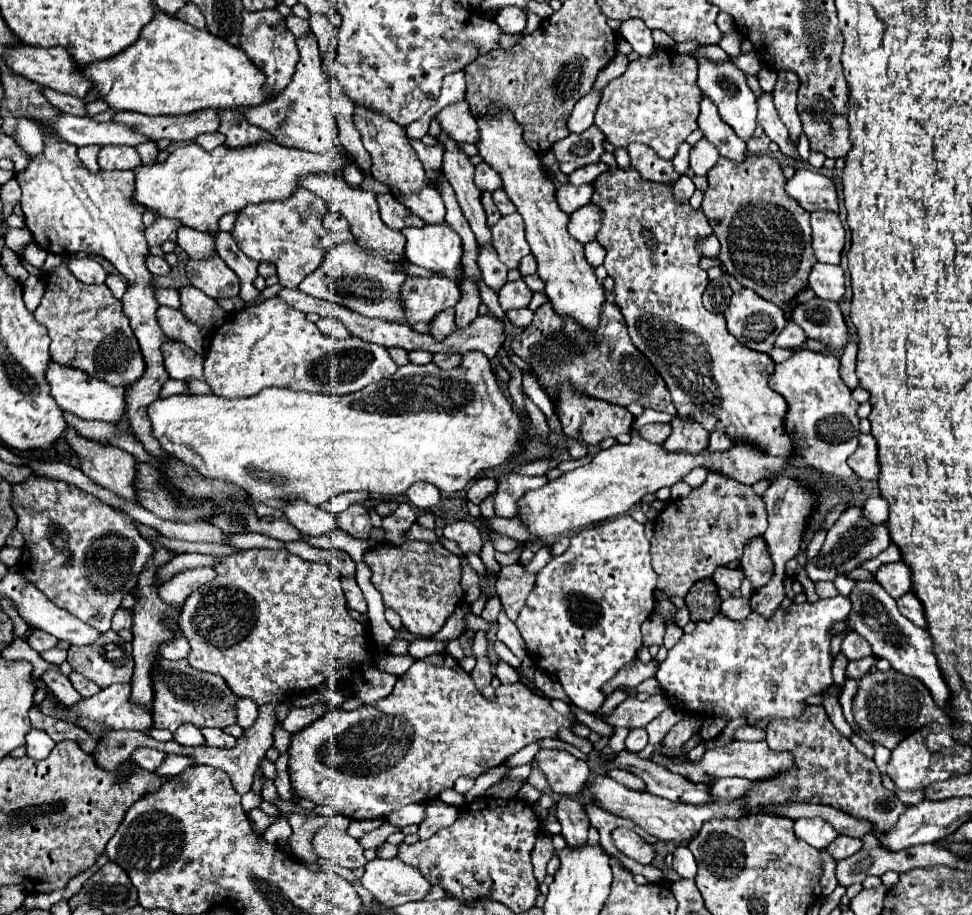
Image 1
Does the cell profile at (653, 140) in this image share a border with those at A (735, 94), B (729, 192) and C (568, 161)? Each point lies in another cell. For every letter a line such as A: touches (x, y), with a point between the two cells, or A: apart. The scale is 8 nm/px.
A: touches (696, 76)
B: apart
C: touches (600, 131)

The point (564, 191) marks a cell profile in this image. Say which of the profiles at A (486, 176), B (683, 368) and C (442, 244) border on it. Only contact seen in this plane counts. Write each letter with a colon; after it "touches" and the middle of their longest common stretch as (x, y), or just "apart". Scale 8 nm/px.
A: apart
B: touches (592, 194)
C: apart

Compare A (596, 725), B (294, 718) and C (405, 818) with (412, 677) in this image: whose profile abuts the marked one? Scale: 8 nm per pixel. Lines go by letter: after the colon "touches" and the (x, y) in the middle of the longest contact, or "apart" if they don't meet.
A: touches (576, 718)
B: touches (312, 722)
C: touches (404, 806)

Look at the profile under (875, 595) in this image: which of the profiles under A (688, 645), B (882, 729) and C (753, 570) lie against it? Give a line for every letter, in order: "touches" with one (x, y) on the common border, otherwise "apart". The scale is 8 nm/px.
A: touches (850, 607)
B: touches (922, 683)
C: apart

